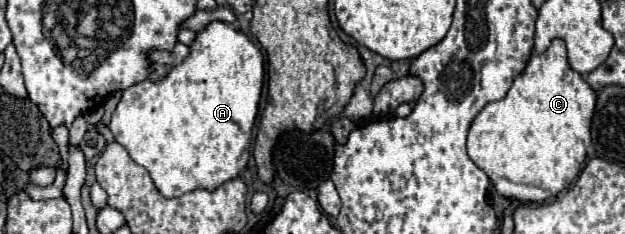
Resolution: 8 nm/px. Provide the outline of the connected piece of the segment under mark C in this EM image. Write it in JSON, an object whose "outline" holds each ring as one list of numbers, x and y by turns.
{"outline":[[554,39,546,53,530,57,524,73,514,79,504,99,490,101,478,113,468,133,468,157,488,175,502,197,542,203,570,187,572,181,578,177,586,161,586,147,590,145,590,123,594,105,596,93,590,89,580,73,570,69,564,41]]}

